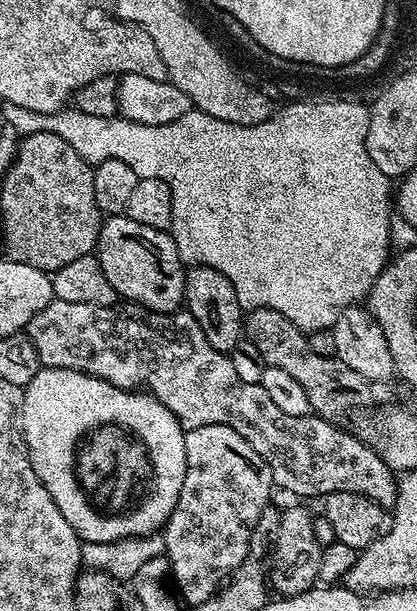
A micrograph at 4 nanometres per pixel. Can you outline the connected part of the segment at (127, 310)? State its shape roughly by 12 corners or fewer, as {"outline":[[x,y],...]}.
{"outline":[[53,298],[44,368],[143,388],[229,426],[297,499],[394,502],[355,433],[286,416],[181,308]]}

